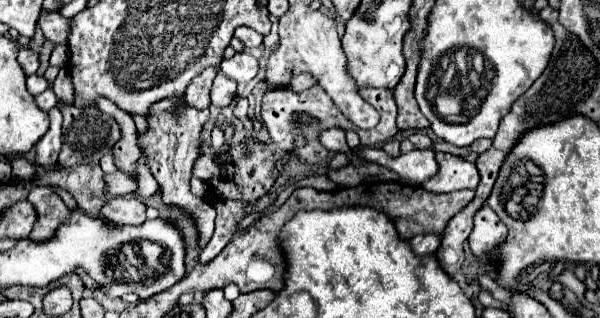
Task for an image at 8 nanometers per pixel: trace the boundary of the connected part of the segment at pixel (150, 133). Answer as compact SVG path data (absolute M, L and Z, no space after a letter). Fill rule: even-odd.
M170 96L166 100L152 104L146 120L148 120L148 130L144 134L138 134L138 146L142 150L144 162L160 186L162 202L166 206L182 208L192 218L198 230L198 248L202 248L212 238L216 210L212 208L210 202L206 202L204 198L196 198L190 192L190 178L194 162L200 156L200 132L208 120L208 110L198 110L188 106L184 96ZM180 106L184 108L178 114Z

